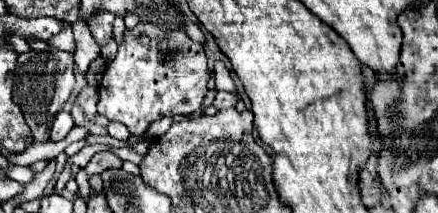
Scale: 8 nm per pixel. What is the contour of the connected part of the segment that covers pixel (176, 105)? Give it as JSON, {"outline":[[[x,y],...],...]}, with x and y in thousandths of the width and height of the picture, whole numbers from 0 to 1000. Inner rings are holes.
{"outline":[[[313,113],[304,141],[283,150],[265,272],[244,305],[233,352],[221,507],[226,535],[235,535],[244,563],[285,582],[299,629],[331,629],[340,582],[368,545],[427,545],[450,526],[473,441],[473,385],[477,319],[459,207],[441,197],[413,141],[372,160],[349,113]],[[322,164],[345,188],[340,216],[315,192]],[[368,178],[386,188],[395,263],[386,291],[363,282],[358,207]]]}

